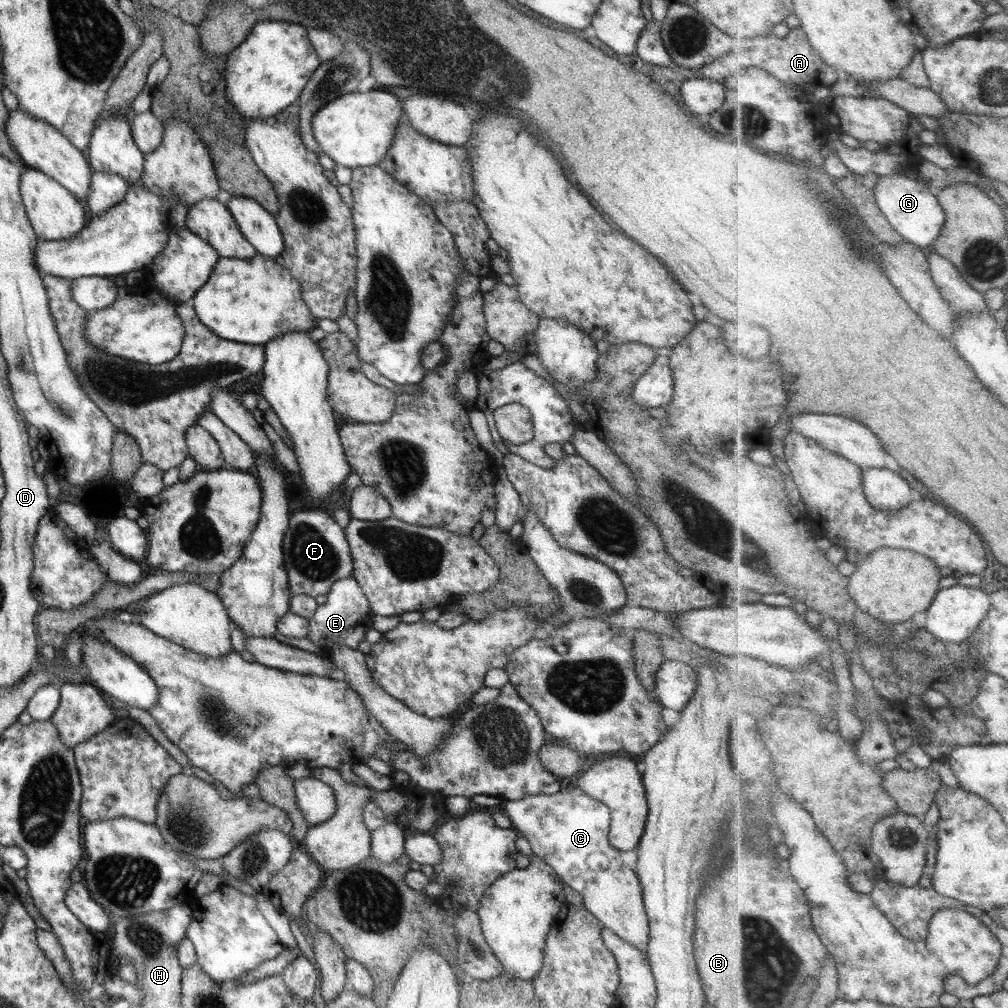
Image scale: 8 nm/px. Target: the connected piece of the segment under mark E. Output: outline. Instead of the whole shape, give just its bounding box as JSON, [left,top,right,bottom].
[306,576,372,658]

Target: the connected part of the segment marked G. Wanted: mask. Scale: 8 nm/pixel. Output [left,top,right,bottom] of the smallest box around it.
[876,174,949,250]

